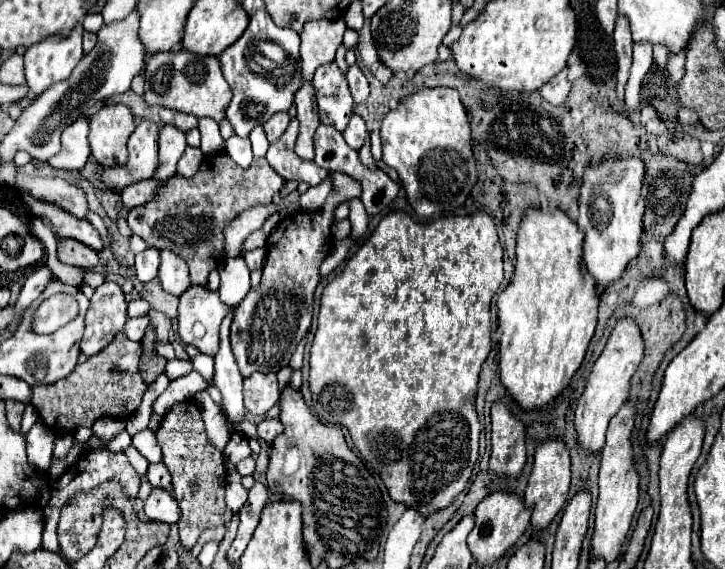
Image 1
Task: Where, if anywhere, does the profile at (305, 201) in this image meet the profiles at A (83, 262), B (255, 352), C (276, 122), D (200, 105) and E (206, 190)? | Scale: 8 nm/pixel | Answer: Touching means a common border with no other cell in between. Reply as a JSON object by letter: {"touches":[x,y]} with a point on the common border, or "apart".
{"A":"apart","B":{"touches":[325,201]},"C":"apart","D":"apart","E":"apart"}

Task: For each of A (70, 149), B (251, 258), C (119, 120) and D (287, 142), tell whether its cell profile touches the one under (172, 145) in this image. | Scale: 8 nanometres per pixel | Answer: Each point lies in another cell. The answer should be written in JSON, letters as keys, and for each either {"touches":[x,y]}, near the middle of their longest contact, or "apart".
{"A":"apart","B":"apart","C":"apart","D":"apart"}

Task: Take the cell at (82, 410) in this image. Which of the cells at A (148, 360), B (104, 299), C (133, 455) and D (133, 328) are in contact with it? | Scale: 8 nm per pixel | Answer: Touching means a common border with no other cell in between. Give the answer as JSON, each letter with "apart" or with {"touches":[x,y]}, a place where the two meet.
{"A":{"touches":[138,365]},"B":{"touches":[106,345]},"C":"apart","D":{"touches":[129,338]}}

